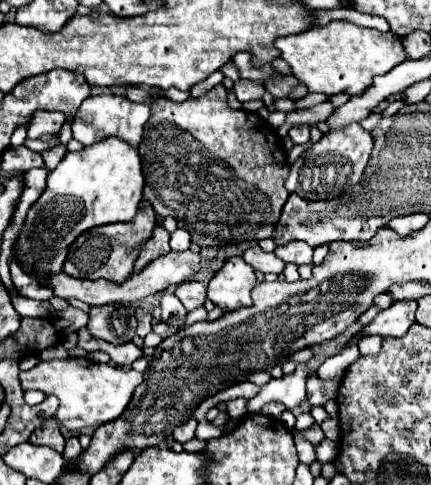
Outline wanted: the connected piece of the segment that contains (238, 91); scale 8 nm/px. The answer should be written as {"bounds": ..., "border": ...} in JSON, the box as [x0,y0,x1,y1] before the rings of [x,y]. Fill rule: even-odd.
{"bounds":[233,79,265,103],"border":[[[247,79],[237,81],[235,87],[233,87],[233,91],[235,91],[235,95],[237,95],[237,99],[241,103],[259,101],[259,99],[263,99],[263,93],[265,93],[261,81],[247,81]]]}

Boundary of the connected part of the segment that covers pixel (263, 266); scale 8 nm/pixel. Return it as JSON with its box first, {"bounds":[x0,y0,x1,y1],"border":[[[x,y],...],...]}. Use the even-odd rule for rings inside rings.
{"bounds":[243,247,285,275],"border":[[[253,247],[253,249],[247,249],[243,253],[243,259],[245,263],[249,263],[253,269],[257,271],[263,271],[263,273],[275,273],[279,275],[285,267],[283,261],[279,261],[279,257],[275,257],[275,253],[265,253],[261,251],[259,247]]]}

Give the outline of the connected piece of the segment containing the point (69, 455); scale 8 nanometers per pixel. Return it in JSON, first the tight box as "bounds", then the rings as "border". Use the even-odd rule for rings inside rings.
{"bounds":[63,437,81,461],"border":[[[71,437],[71,439],[67,439],[67,443],[65,443],[65,451],[63,451],[63,459],[65,461],[73,461],[73,459],[77,459],[79,455],[81,455],[81,445],[79,445],[79,439],[77,437]]]}

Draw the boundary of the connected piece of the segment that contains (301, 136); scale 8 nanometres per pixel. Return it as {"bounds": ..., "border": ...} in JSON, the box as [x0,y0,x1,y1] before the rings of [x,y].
{"bounds":[289,125,309,143],"border":[[[295,125],[289,129],[289,139],[293,143],[307,143],[309,141],[309,127],[307,125]]]}

